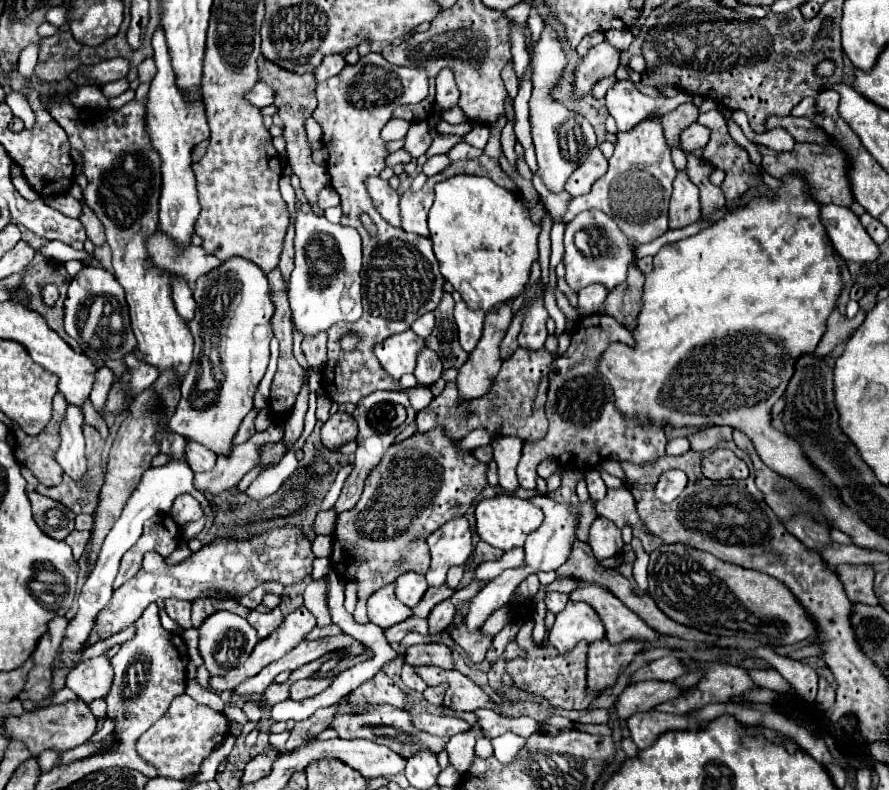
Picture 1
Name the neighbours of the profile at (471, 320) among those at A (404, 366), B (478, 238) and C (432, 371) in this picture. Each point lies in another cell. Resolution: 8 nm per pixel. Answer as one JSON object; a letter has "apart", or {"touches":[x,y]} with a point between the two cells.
{"A":"apart","B":{"touches":[473,308]},"C":"apart"}

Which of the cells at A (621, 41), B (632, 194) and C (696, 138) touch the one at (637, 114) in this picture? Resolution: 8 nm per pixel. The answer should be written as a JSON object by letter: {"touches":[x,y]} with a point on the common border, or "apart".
{"A":"apart","B":{"touches":[639,122]},"C":"apart"}

